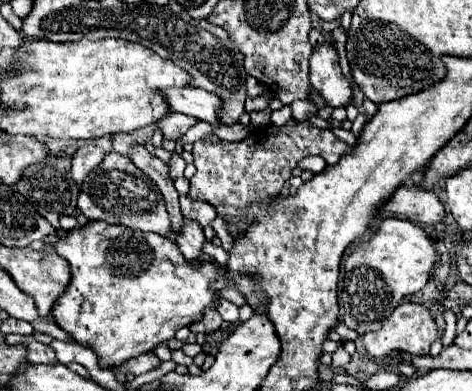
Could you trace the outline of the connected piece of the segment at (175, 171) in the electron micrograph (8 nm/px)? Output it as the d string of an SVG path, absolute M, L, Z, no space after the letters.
M173 154L171 162L169 162L169 174L171 174L171 180L177 180L183 176L183 170L185 170L185 160L177 154Z

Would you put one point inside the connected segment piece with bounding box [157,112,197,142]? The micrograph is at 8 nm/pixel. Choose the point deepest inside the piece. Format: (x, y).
(173, 126)

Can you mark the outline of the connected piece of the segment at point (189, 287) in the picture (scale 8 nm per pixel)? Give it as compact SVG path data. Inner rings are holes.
M93 220L83 228L73 228L55 242L55 252L71 266L71 282L53 308L55 322L67 330L79 344L89 346L99 356L103 368L113 368L129 358L151 352L157 344L175 336L175 332L203 318L203 310L215 308L221 300L219 290L227 288L227 268L217 262L187 262L179 246L165 236L153 234L153 248L135 240L133 232L119 224Z

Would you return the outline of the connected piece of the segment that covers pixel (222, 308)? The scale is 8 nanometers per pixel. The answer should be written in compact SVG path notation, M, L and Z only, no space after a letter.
M229 300L219 302L217 312L219 312L219 314L221 314L221 318L223 318L223 320L227 320L227 322L237 322L237 320L239 320L239 306L235 306L235 304L233 304L233 302L229 302Z

